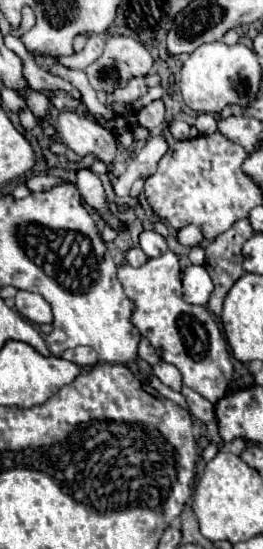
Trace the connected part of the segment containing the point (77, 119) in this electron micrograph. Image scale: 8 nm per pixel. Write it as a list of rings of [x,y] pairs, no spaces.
[[[60,110],[60,114],[56,116],[56,130],[62,142],[78,156],[92,154],[94,158],[106,164],[110,164],[116,156],[118,150],[116,134],[102,126],[100,122],[88,120],[78,112]]]

